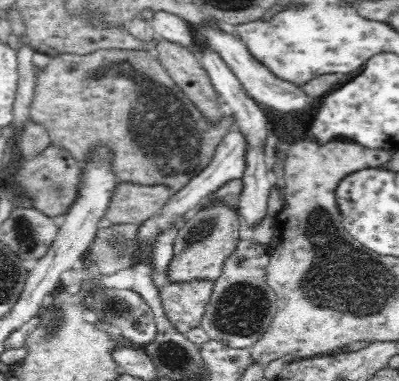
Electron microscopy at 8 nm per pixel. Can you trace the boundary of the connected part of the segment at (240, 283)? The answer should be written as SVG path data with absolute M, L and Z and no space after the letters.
M239 239L235 250L227 257L222 274L214 283L210 301L207 303L200 326L210 339L222 342L231 348L247 349L255 344L271 326L278 309L275 291L267 285L266 268L270 261L269 246L260 245L254 239Z

